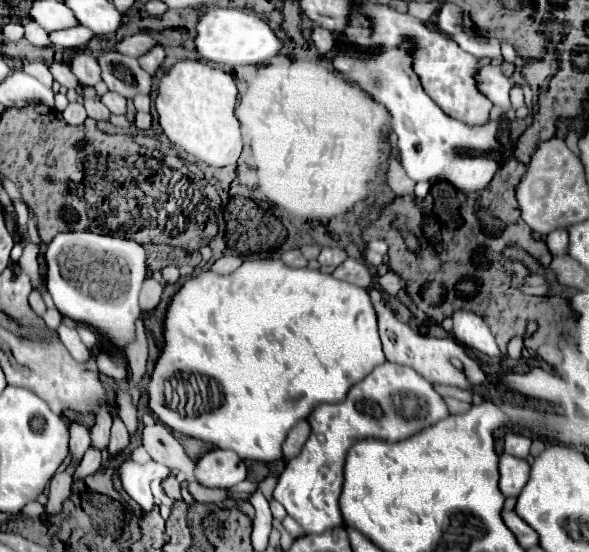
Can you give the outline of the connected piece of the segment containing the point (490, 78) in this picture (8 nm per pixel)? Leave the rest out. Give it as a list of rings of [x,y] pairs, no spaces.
[[[485,64],[479,70],[477,84],[479,84],[479,90],[493,102],[493,106],[503,108],[503,110],[507,110],[511,106],[509,90],[513,88],[513,82],[499,68]]]

